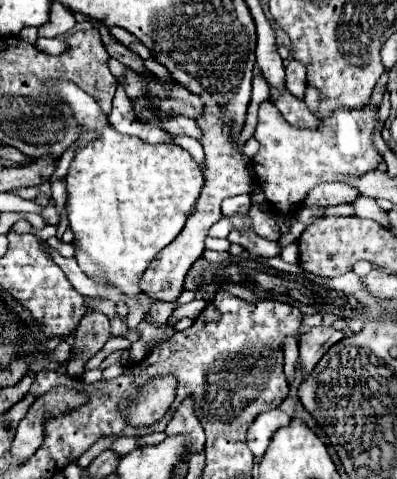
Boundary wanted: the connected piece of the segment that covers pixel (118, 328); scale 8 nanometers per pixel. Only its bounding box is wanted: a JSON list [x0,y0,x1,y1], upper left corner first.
[110,313,128,337]

